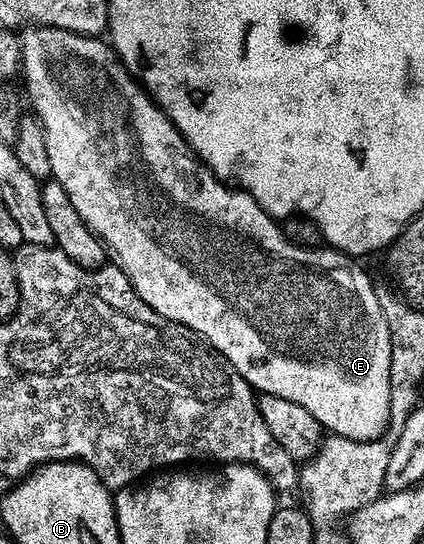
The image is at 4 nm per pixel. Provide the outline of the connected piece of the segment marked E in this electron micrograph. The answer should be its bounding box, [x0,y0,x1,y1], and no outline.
[21,26,391,442]

